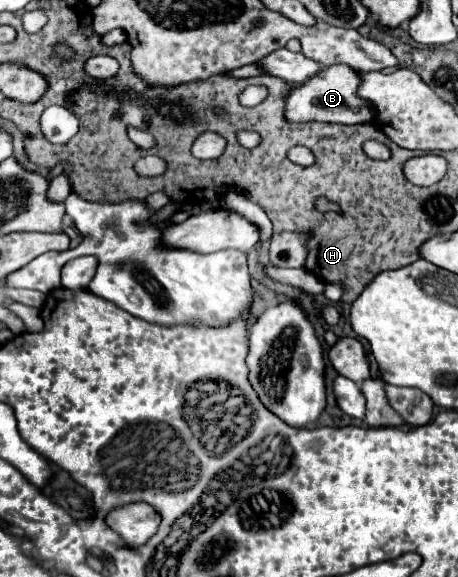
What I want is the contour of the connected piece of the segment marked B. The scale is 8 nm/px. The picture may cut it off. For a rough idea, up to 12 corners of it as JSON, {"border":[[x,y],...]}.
{"border":[[325,66],[295,84],[287,122],[365,124],[353,68]]}

